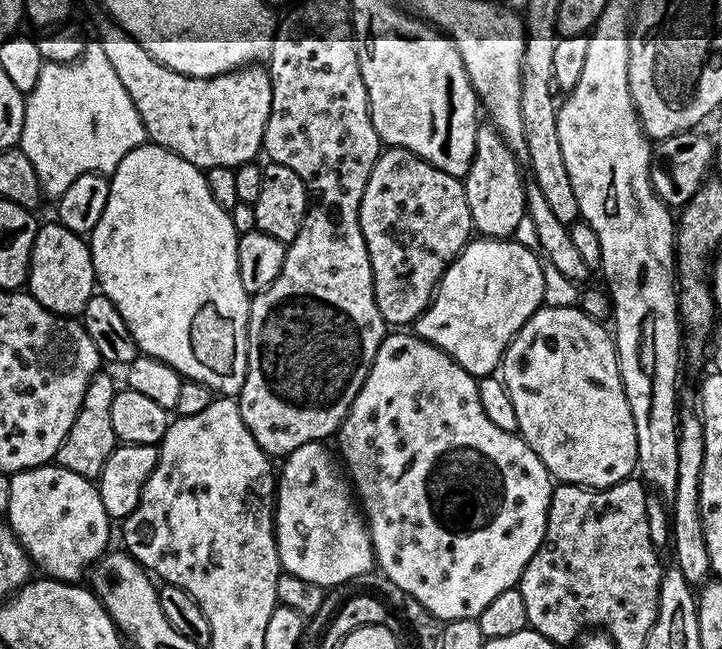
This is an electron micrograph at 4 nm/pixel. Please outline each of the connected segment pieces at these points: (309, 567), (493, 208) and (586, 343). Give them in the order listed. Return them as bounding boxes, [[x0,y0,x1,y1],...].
[[274,442,374,590],[462,122,528,240],[502,306,637,488]]

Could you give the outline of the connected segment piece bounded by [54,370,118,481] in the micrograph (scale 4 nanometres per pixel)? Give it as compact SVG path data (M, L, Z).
M97 372L90 386L86 386L86 394L82 394L82 406L74 418L74 426L70 426L66 438L62 438L62 446L58 446L54 461L59 468L71 470L73 474L82 474L82 478L91 481L99 477L106 458L110 458L112 451L118 447L110 415L110 406L114 406L118 385L106 372Z

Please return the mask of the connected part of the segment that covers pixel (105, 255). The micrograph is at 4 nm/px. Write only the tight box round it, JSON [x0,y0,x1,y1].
[90,142,250,398]

